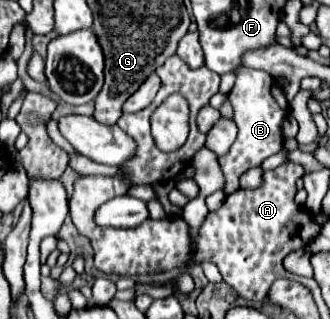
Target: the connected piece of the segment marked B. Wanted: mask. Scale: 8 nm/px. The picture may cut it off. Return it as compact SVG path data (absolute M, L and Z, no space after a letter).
M243 66L237 70L237 82L235 82L233 90L229 92L229 100L231 100L231 106L235 108L239 136L237 136L235 144L231 146L229 154L218 158L218 163L221 164L221 170L225 176L225 188L223 189L225 195L239 189L239 176L245 170L259 166L265 158L269 158L271 154L277 154L281 150L281 146L283 146L281 122L287 116L287 108L289 108L283 88L277 84L275 78L271 78L271 74L267 74L263 70L243 68Z

